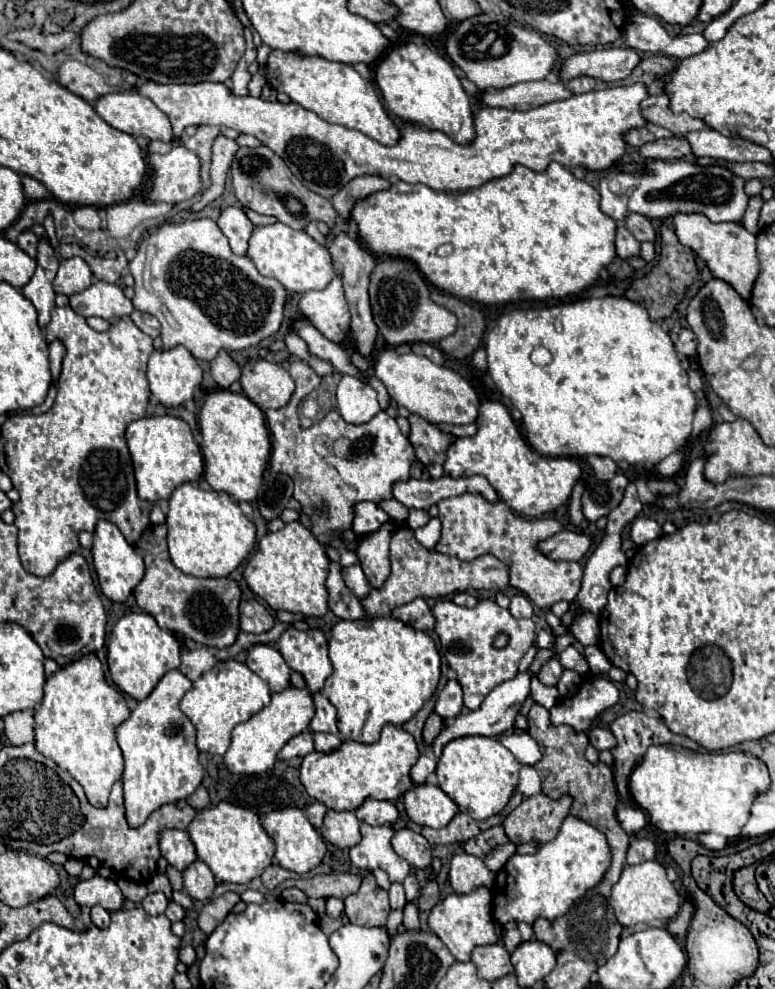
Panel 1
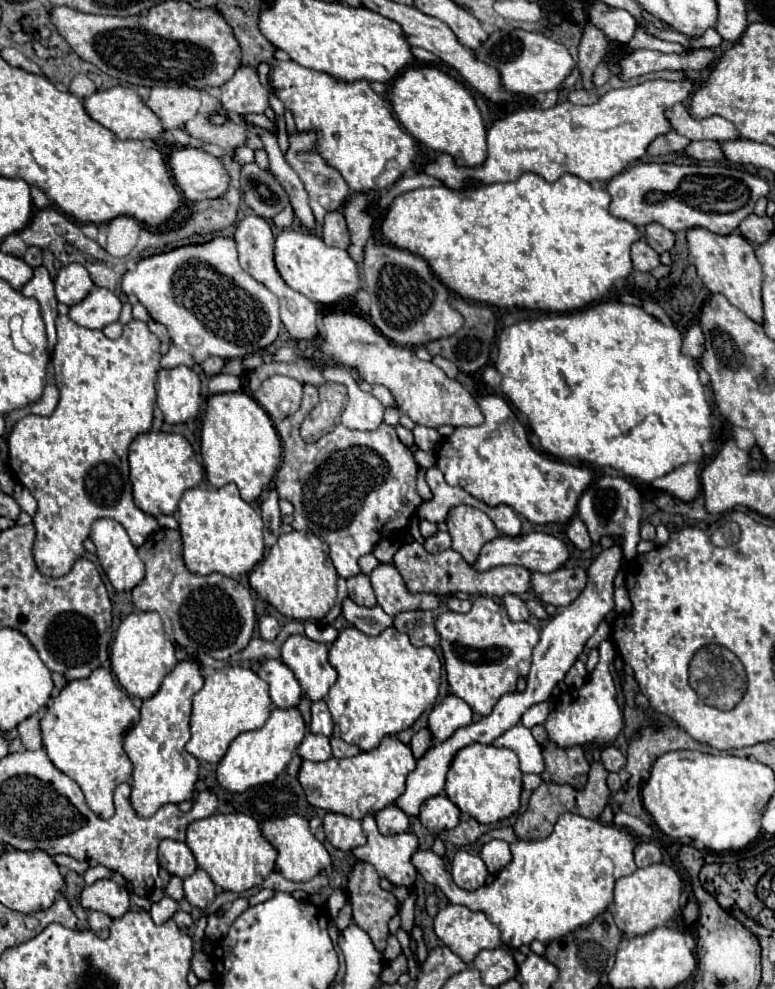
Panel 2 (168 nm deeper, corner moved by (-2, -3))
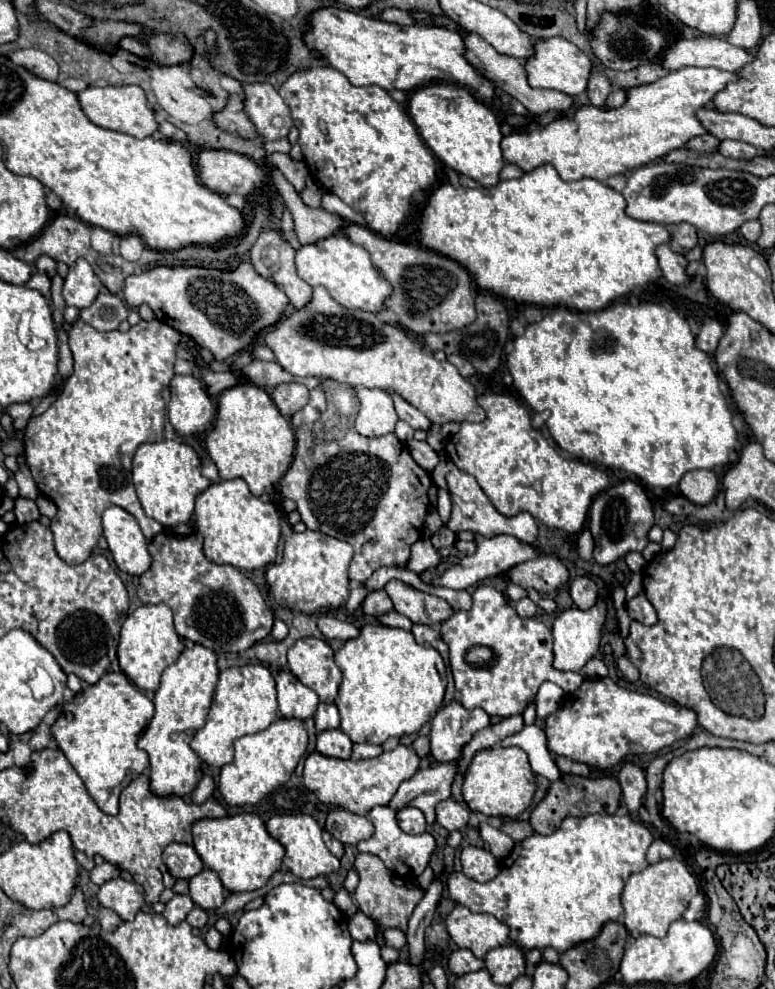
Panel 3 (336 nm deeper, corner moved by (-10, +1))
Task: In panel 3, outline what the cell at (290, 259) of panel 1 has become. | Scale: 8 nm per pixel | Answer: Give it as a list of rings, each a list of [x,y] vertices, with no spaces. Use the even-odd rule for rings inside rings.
[[[333,234],[333,236],[321,238],[315,244],[303,244],[295,254],[295,266],[297,266],[297,274],[309,286],[327,288],[329,294],[341,306],[347,306],[347,308],[379,312],[379,310],[383,310],[383,300],[391,294],[389,282],[373,266],[367,250],[349,242],[349,238],[343,234]]]

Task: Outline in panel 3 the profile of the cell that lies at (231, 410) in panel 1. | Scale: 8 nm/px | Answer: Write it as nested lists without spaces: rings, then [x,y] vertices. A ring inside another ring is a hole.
[[[237,384],[221,392],[217,400],[217,420],[205,444],[221,480],[243,478],[255,496],[261,496],[281,480],[295,452],[295,436],[289,422],[279,414],[269,394],[255,384]]]

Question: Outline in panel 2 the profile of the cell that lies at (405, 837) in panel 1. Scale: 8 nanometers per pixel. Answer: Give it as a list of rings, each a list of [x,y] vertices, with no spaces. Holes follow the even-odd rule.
[[[565,812],[559,816],[549,838],[535,842],[513,842],[511,862],[503,866],[499,874],[495,874],[491,884],[481,886],[475,892],[455,886],[443,860],[435,852],[417,850],[411,860],[419,874],[429,884],[437,886],[451,904],[461,904],[469,910],[483,912],[487,920],[501,930],[501,940],[509,948],[519,948],[523,944],[531,944],[533,940],[547,946],[569,932],[589,926],[599,914],[609,910],[613,904],[615,882],[637,870],[633,862],[635,844],[635,836],[617,824],[607,826],[599,820]],[[601,858],[613,862],[611,874],[597,870],[597,862]]]

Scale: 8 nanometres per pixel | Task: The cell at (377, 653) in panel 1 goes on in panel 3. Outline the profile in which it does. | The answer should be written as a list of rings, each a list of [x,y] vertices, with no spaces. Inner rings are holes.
[[[363,626],[357,638],[347,640],[341,650],[335,652],[335,662],[343,672],[343,682],[339,686],[335,706],[341,714],[341,730],[353,742],[383,744],[391,736],[401,738],[405,734],[415,734],[443,702],[447,686],[445,662],[435,648],[419,646],[413,634],[407,630],[389,626]]]

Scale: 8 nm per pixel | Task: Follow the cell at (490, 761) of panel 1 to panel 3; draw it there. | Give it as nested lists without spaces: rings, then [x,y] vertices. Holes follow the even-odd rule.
[[[493,746],[479,750],[471,760],[465,776],[463,776],[463,800],[471,810],[477,810],[485,816],[519,816],[529,804],[535,794],[535,774],[527,762],[527,754],[513,746]]]

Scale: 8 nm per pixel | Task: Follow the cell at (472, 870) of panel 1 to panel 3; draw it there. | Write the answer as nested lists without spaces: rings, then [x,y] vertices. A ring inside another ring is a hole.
[[[475,846],[463,848],[461,864],[463,864],[463,874],[475,882],[489,882],[499,872],[495,856],[485,848],[475,848]]]

